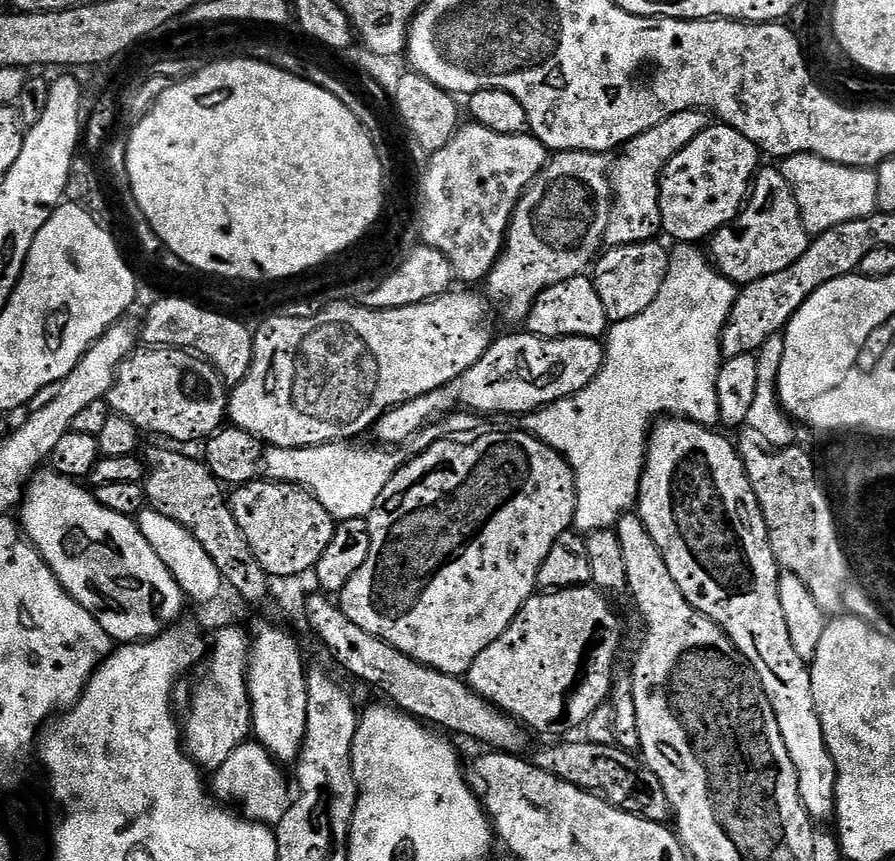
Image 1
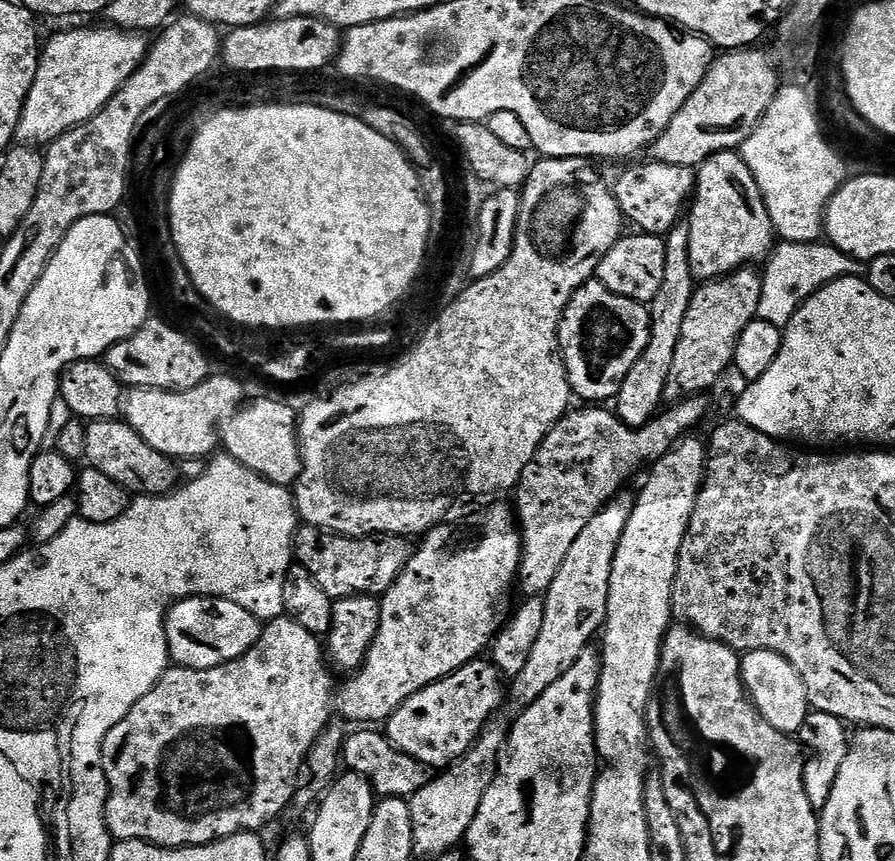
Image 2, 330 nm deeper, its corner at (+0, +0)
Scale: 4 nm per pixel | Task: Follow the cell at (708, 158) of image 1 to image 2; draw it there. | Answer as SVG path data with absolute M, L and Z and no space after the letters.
M647 163L636 164L633 168L628 168L621 174L620 181L614 184L616 200L620 204L621 209L626 210L627 219L631 223L633 220L640 227L637 229L654 236L664 236L685 215L686 205L689 203L696 186L696 172L682 164Z

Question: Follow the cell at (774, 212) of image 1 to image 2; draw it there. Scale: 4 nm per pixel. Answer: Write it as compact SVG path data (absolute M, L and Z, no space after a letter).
M736 150L714 154L700 165L686 223L690 230L690 270L700 282L726 277L737 269L755 265L755 260L763 261L774 248L772 223L762 190L758 190L750 166L746 166Z

